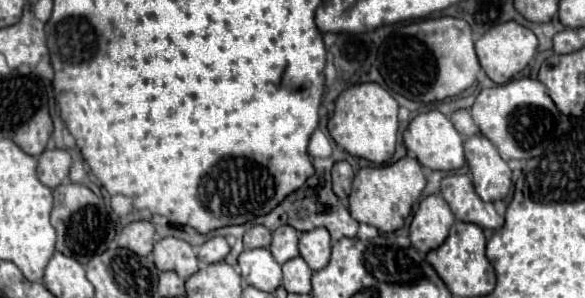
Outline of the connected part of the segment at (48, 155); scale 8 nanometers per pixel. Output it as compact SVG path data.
M62 148L44 150L38 158L38 180L50 188L56 188L70 170L70 154Z

